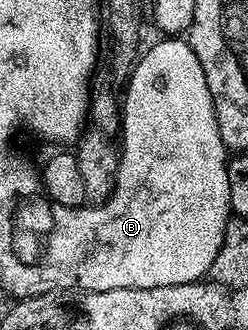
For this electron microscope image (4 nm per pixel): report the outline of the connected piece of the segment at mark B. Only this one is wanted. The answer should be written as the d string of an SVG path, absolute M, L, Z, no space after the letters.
M162 39L165 40L142 54L125 83L122 139L116 185L111 195L104 203L84 207L59 206L43 195L35 201L38 213L45 215L45 223L37 227L35 247L45 247L48 253L51 244L59 240L60 254L75 257L81 270L71 273L67 279L52 279L47 285L49 291L106 291L104 287L93 287L93 283L125 283L127 288L141 289L196 283L208 274L211 262L218 256L232 212L229 151L218 131L214 103L199 59L186 40Z

